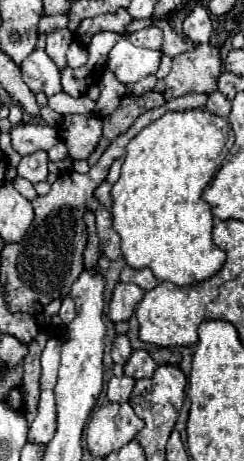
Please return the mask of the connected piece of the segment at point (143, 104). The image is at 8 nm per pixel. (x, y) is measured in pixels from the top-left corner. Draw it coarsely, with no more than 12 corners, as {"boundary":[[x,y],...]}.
{"boundary":[[163,93],[123,97],[117,111],[103,119],[103,137],[87,159],[95,165],[109,143],[125,133],[139,115],[161,107]]}

